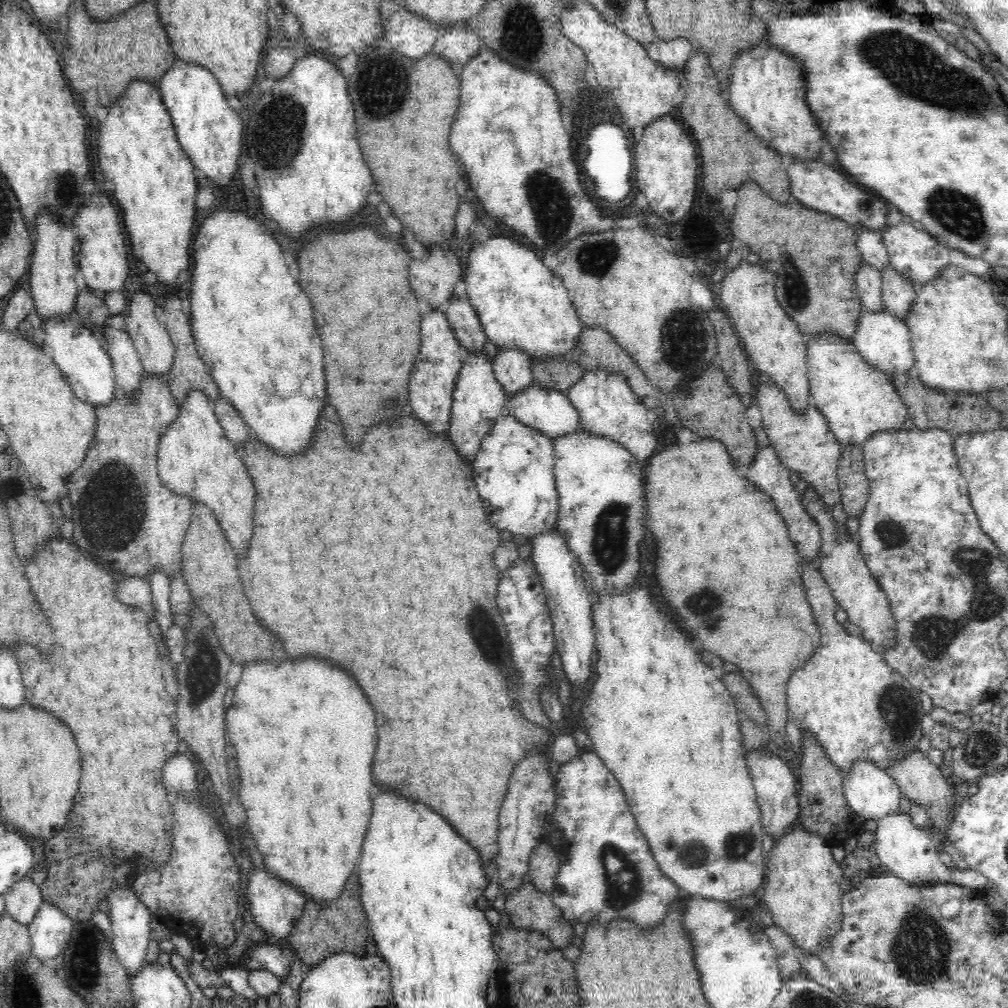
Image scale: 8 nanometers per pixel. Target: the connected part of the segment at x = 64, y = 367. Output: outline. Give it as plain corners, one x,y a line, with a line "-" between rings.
74,312
54,313
41,317
44,328
44,344
54,365
66,376
72,391
90,405
108,404
114,396
115,376
110,355
102,348
93,330
78,321

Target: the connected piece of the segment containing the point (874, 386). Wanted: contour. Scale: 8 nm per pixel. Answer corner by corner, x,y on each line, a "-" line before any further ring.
833,332
811,336
807,347
807,368
810,395
815,399
816,407
824,413
832,433
836,435
836,439
840,441
841,445
848,443
861,445
870,433
876,432
878,429
903,427
907,416
907,406
903,398
899,396
899,392
896,391
896,385
894,385
891,375
873,366
871,362
867,362
856,349
852,338
833,334

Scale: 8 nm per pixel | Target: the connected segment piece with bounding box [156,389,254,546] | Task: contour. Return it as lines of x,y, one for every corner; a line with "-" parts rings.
190,389
186,400
177,408
176,416
163,428
156,443
157,472
166,487
178,495
188,495
192,500
200,499
214,511
216,519
230,544
244,546
244,540
252,536
252,512
254,512
254,483
247,466
240,457
240,450
226,437
222,425
213,409
213,401
204,392

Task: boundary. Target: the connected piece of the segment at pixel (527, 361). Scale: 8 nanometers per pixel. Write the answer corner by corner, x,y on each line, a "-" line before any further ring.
500,346
497,349
493,362
494,375
502,383
506,397
510,398
514,391
532,384
533,359
517,346

